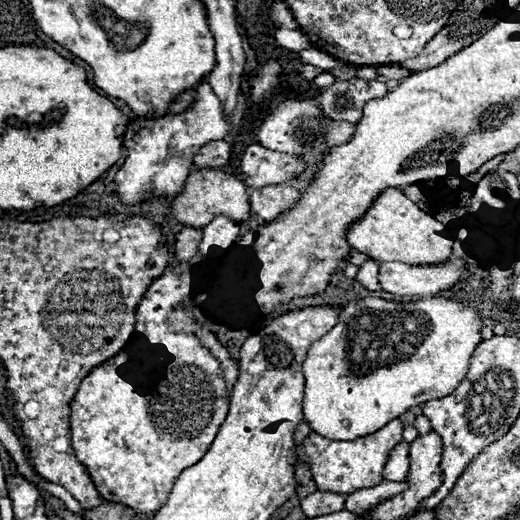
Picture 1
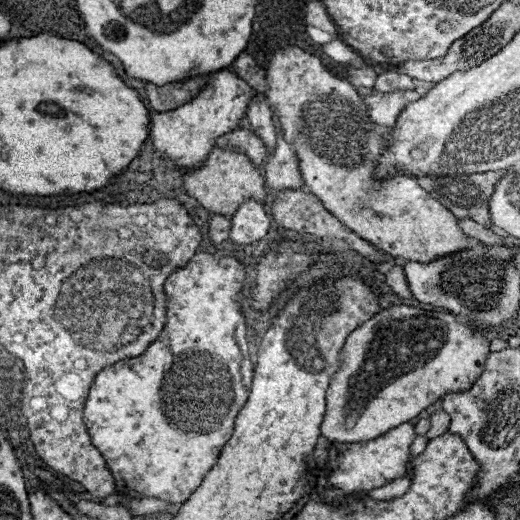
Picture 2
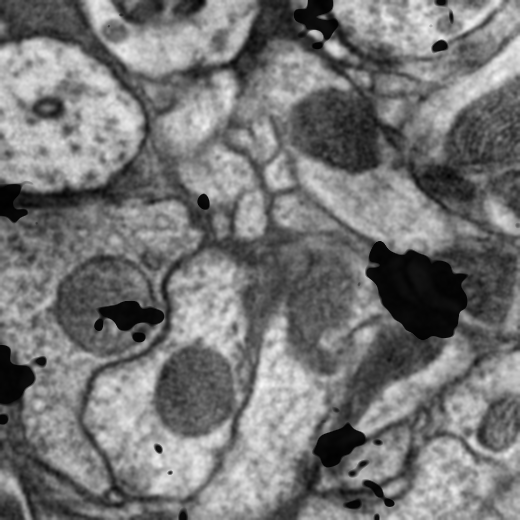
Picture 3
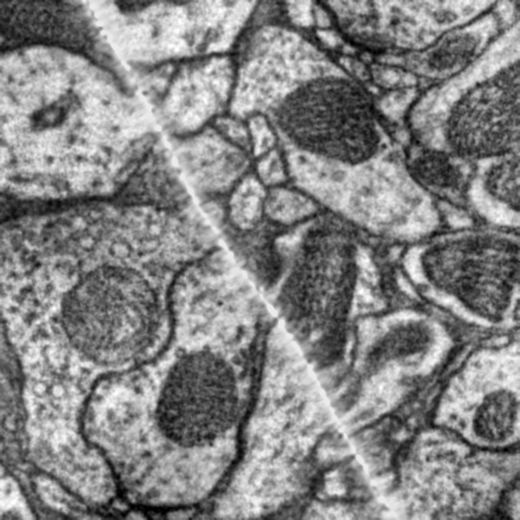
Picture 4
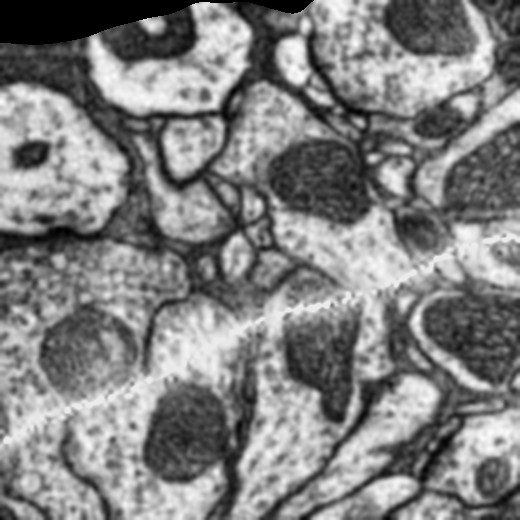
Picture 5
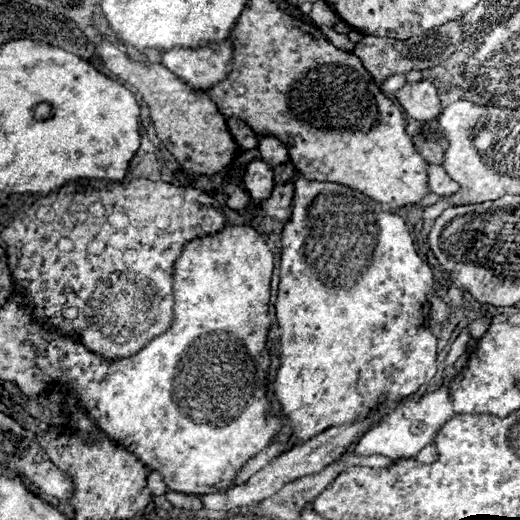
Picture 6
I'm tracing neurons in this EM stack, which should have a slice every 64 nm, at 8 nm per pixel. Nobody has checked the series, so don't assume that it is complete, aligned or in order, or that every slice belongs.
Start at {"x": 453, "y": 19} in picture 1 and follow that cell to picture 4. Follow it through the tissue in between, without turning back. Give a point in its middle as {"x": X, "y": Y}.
{"x": 456, "y": 49}

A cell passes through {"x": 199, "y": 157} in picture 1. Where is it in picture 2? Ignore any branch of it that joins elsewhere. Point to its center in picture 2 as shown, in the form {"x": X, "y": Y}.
{"x": 246, "y": 142}

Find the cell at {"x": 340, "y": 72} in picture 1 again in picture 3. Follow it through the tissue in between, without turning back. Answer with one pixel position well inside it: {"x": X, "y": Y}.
{"x": 363, "y": 79}

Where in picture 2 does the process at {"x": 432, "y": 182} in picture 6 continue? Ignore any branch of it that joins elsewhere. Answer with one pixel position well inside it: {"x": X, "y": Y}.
{"x": 474, "y": 230}

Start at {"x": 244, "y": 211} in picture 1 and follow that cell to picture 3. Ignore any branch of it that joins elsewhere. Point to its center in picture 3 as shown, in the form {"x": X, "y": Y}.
{"x": 218, "y": 176}

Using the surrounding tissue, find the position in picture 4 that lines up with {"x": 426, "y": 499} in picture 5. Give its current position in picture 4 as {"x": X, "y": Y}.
{"x": 430, "y": 439}

